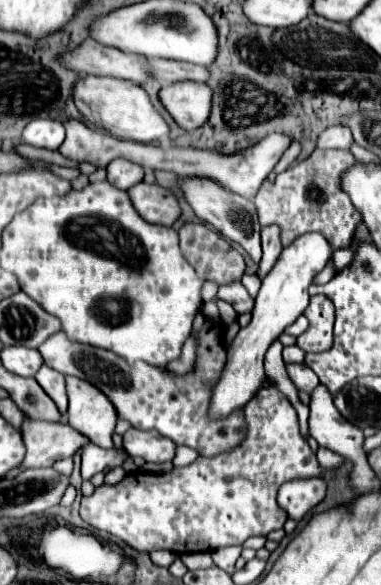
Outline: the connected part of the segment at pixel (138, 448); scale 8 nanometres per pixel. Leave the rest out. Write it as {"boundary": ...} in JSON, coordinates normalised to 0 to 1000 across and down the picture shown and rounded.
{"boundary":[[[344,732],[323,745],[323,766],[349,783],[370,779],[386,790],[423,793],[423,790],[438,790],[438,786],[459,783],[465,759],[449,749],[423,745],[412,735],[360,735],[360,732]]]}

